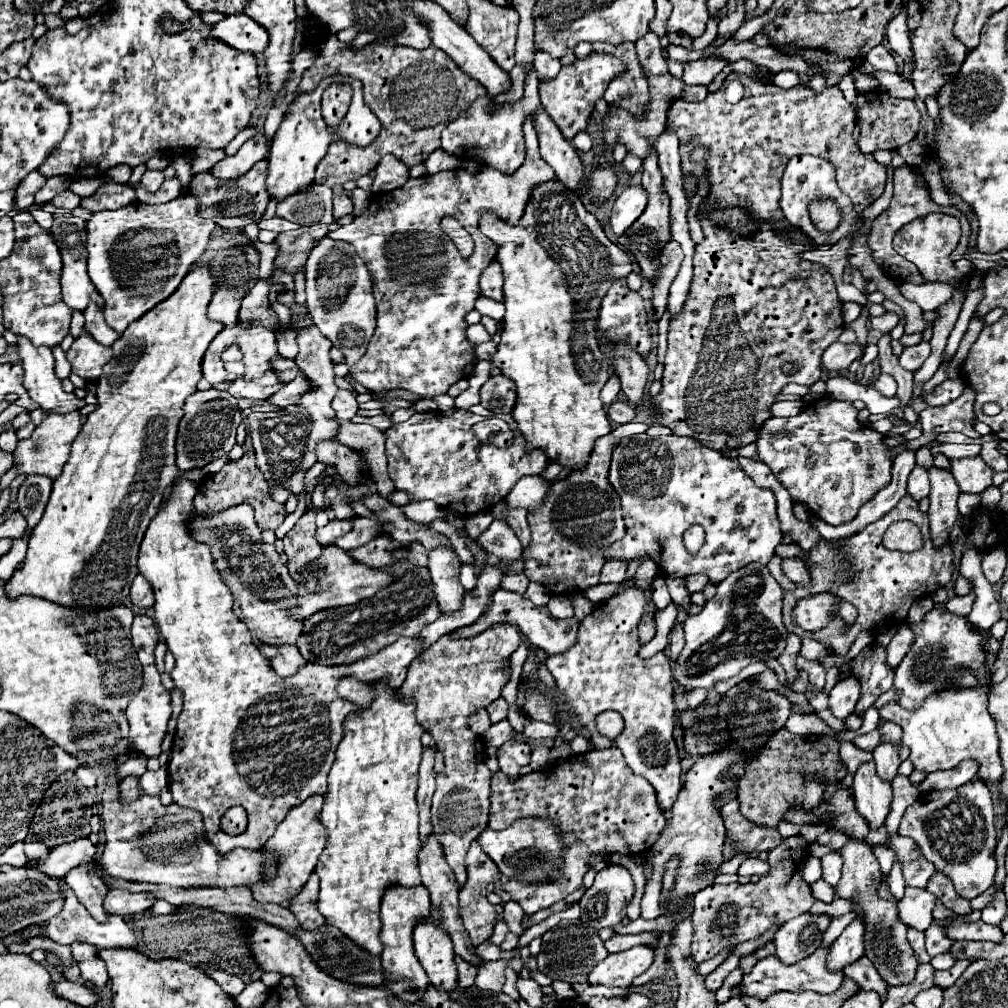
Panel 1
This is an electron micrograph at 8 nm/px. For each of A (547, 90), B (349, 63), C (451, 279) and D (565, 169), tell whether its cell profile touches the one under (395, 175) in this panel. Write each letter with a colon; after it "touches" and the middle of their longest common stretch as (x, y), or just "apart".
A: apart
B: touches (395, 157)
C: touches (392, 189)
D: apart

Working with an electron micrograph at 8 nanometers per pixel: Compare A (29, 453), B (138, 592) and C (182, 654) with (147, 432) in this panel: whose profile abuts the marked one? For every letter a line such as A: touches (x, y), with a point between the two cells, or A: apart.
A: touches (70, 451)
B: touches (130, 587)
C: touches (149, 522)

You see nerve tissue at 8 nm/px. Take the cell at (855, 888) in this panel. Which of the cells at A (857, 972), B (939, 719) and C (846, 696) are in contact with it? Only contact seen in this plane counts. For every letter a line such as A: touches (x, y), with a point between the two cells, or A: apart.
A: touches (877, 970)
B: apart
C: apart

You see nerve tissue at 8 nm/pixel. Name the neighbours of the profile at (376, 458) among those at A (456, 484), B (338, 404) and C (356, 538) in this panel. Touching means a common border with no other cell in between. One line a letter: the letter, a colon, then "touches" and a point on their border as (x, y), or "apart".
A: touches (386, 463)
B: touches (341, 418)
C: apart

